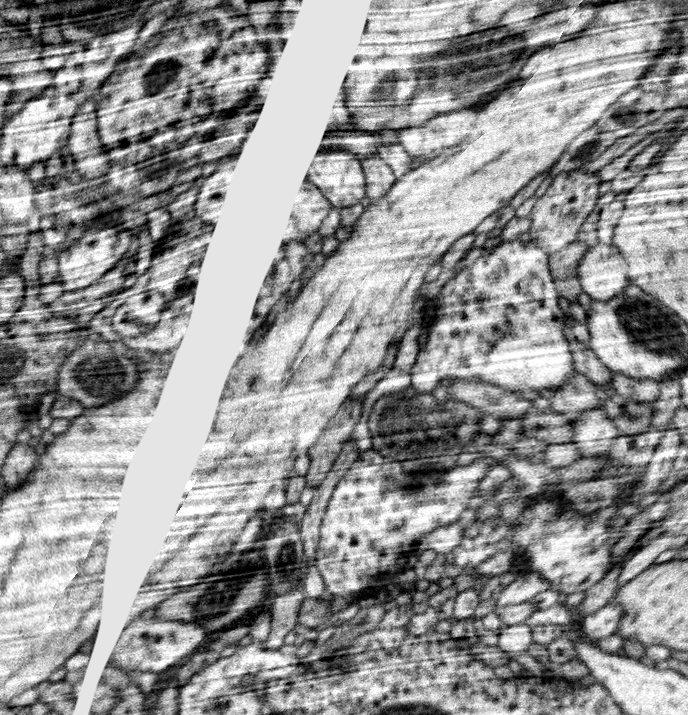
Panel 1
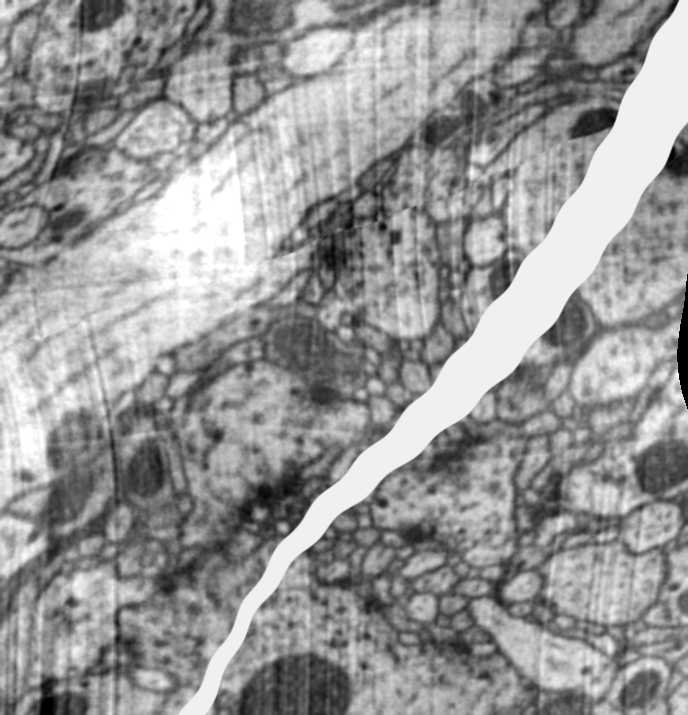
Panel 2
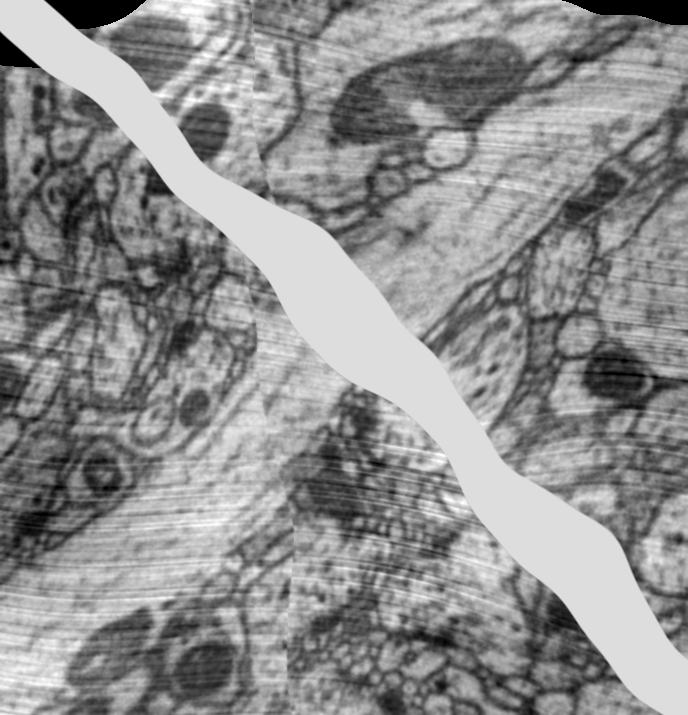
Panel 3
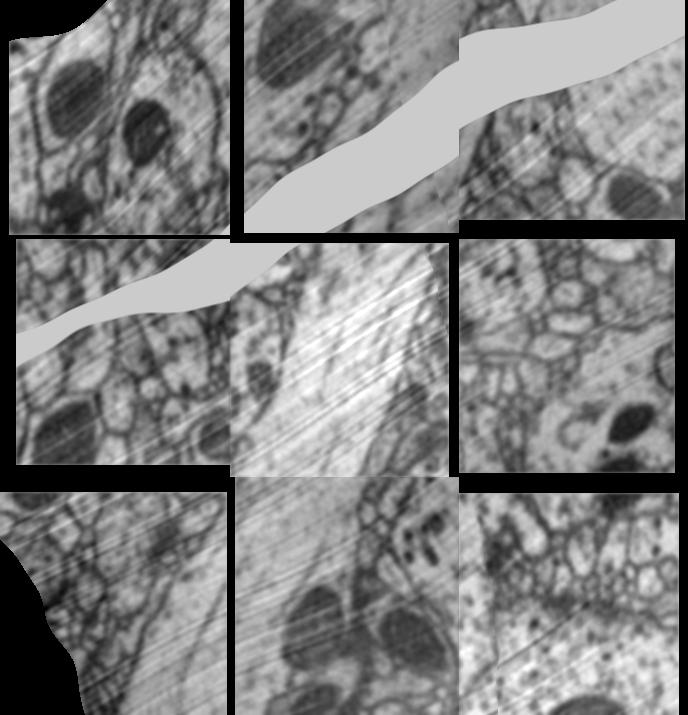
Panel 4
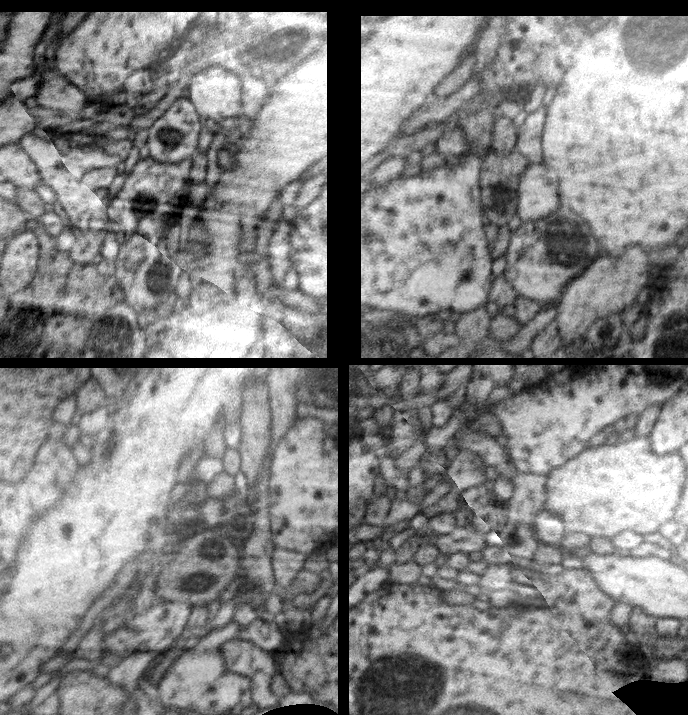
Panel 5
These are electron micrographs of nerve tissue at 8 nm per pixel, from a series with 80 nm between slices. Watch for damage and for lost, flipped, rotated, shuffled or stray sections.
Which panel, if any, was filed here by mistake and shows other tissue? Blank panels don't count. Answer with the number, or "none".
none

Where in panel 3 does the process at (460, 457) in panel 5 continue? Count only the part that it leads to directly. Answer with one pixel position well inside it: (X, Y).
(426, 663)

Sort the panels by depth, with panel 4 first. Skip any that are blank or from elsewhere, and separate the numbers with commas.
4, 3, 2, 1, 5

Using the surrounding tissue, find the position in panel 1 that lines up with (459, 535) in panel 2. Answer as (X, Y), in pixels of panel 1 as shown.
(551, 563)

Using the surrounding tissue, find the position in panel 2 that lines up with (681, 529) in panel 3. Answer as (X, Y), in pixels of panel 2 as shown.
(619, 468)

